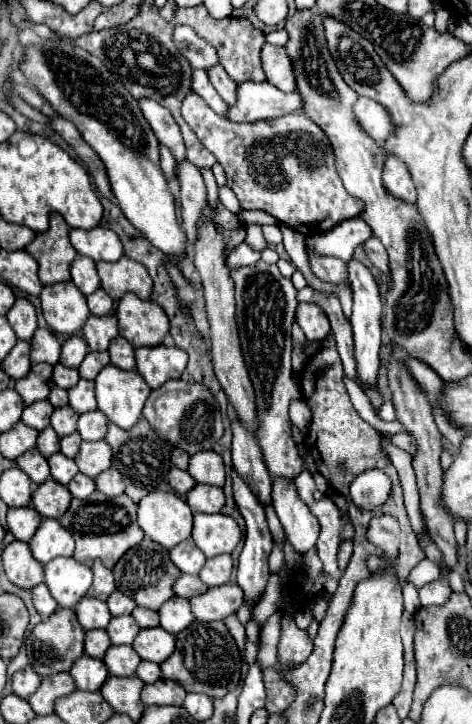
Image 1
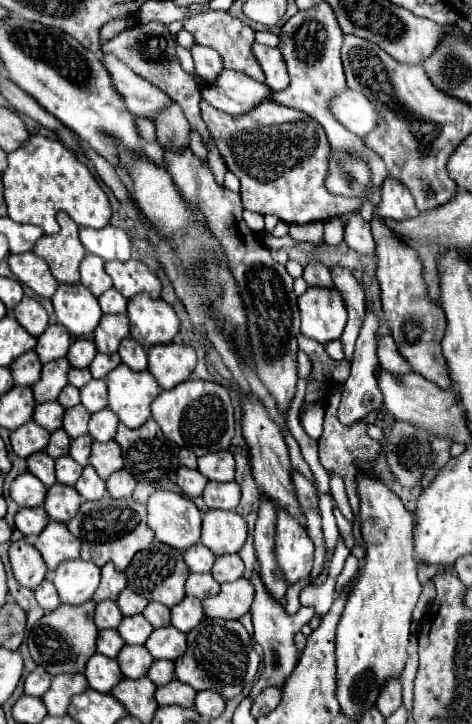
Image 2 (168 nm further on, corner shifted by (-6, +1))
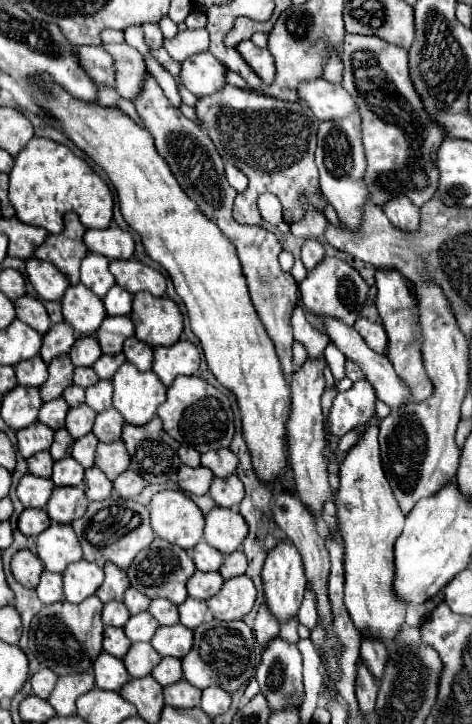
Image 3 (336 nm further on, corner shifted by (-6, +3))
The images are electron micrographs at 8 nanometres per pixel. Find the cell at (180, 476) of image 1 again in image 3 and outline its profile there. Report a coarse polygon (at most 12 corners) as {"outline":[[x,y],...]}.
{"outline":[[178,469],[178,485],[190,495],[206,495],[212,471]]}

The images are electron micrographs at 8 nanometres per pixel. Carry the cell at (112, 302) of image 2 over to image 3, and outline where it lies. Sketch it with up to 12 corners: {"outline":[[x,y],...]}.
{"outline":[[114,285],[102,301],[108,315],[130,315],[132,295]]}

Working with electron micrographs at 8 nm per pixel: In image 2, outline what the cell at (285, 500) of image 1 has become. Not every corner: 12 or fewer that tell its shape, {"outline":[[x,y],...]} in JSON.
{"outline":[[278,509],[276,559],[288,585],[310,575],[314,543]]}

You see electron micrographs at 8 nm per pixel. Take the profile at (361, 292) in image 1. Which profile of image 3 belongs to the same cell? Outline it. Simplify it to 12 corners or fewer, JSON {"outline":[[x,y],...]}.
{"outline":[[364,379],[338,393],[326,421],[342,437],[376,415],[376,393]]}

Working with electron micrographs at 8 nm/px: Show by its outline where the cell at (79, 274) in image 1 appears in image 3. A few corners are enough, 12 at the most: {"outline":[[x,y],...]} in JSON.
{"outline":[[82,259],[80,281],[102,299],[114,285],[108,259]]}

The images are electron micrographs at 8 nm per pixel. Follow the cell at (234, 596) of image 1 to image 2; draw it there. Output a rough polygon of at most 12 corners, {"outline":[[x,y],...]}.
{"outline":[[248,579],[224,583],[202,601],[212,619],[240,619],[248,613],[254,587]]}

